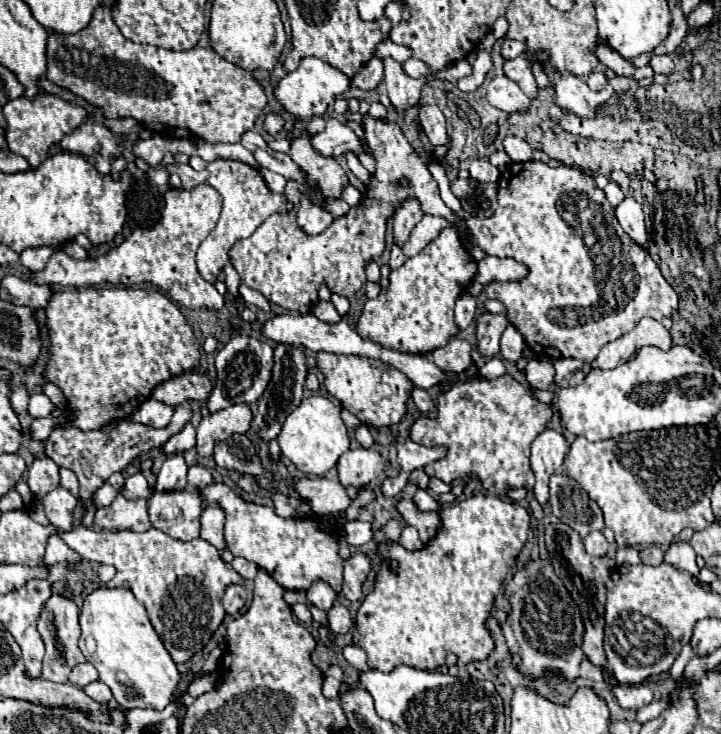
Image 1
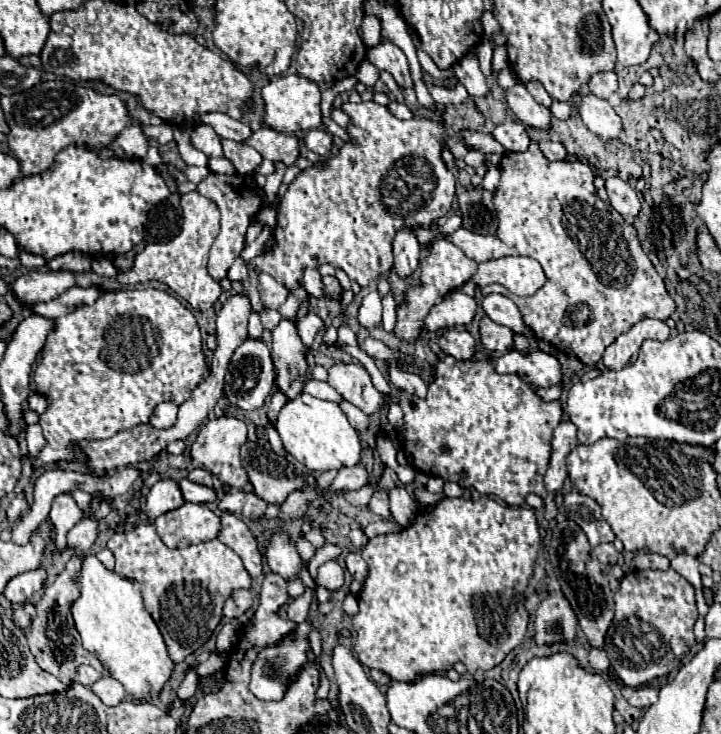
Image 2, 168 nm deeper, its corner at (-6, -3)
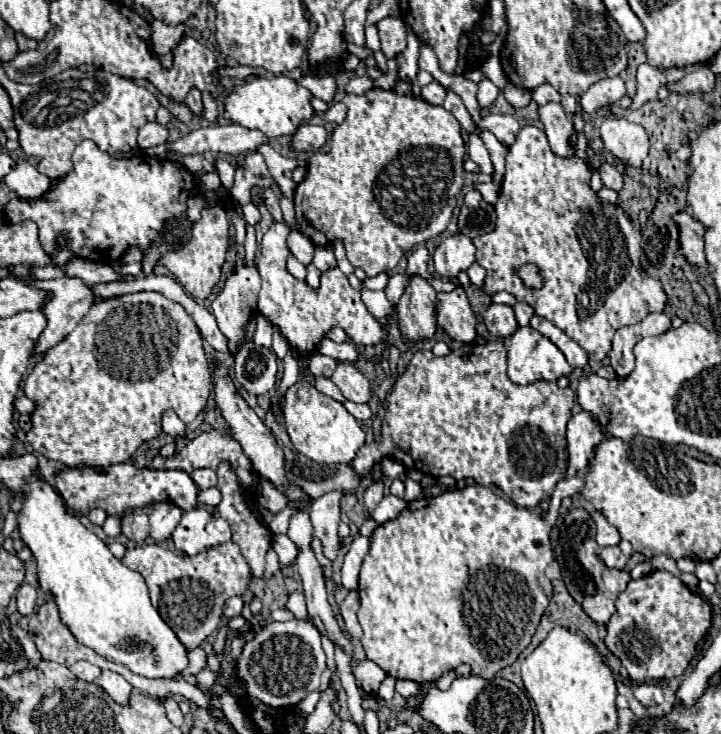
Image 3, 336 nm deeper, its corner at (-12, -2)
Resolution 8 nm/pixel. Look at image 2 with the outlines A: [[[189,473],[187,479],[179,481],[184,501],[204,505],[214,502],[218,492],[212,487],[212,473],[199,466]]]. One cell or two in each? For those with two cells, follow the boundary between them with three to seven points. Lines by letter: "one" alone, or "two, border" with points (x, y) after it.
A: two, border (186, 479), (199, 483), (211, 487)

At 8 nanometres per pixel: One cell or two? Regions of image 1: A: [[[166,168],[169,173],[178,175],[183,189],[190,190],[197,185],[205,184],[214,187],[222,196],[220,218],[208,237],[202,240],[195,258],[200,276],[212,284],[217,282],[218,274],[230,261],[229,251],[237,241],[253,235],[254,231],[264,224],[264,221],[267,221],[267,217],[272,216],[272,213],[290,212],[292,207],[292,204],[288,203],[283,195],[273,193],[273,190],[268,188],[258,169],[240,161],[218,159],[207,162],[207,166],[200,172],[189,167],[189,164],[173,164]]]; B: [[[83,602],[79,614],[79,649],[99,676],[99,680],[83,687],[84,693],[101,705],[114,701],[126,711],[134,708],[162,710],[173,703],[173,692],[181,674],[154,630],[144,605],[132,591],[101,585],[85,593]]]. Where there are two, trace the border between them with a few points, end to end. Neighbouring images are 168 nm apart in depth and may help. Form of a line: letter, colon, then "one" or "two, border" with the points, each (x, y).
A: one
B: two, border (98, 680), (101, 680), (111, 690), (113, 700)

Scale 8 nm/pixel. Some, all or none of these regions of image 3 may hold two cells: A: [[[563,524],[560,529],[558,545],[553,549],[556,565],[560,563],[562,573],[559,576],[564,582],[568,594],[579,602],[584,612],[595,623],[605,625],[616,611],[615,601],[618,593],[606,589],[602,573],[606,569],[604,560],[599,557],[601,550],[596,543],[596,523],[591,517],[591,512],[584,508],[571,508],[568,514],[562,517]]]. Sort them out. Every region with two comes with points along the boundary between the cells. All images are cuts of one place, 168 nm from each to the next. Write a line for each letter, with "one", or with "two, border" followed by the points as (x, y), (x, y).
A: one

